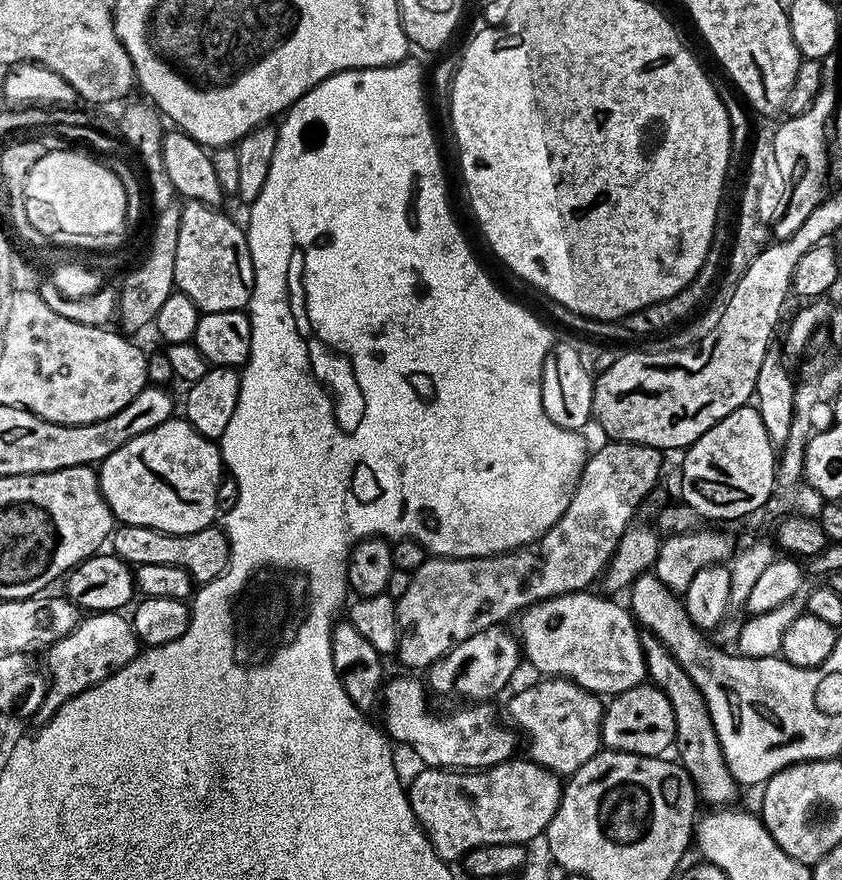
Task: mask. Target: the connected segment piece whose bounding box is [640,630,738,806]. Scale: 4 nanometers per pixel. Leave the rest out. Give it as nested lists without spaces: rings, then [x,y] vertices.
[[[647,630],[640,632],[640,645],[643,646],[647,673],[649,675],[662,674],[663,676],[660,686],[670,698],[672,709],[675,712],[675,747],[680,752],[678,758],[681,767],[697,787],[697,795],[703,801],[705,799],[708,802],[718,803],[715,804],[718,806],[731,803],[738,788],[732,775],[729,774],[729,768],[725,765],[724,756],[721,754],[721,744],[718,742],[717,732],[713,728],[704,696],[697,690],[697,686],[688,672],[669,655],[665,645],[651,632]]]

